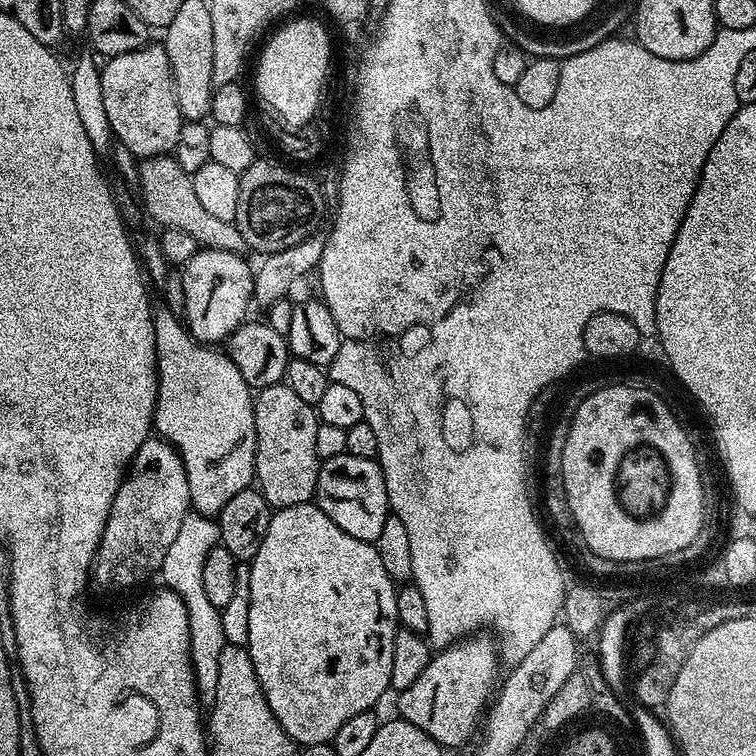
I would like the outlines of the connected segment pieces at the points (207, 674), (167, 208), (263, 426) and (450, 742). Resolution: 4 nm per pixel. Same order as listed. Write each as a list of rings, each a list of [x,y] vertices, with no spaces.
[[[189,511],[182,522],[182,530],[178,530],[178,538],[174,538],[174,543],[170,546],[170,550],[166,554],[162,565],[163,583],[172,591],[179,594],[182,602],[186,606],[186,614],[190,622],[190,654],[192,655],[192,673],[196,676],[196,690],[201,701],[211,701],[218,690],[218,658],[222,654],[226,643],[224,637],[224,620],[221,609],[214,606],[214,602],[210,602],[210,598],[206,598],[206,586],[202,586],[202,566],[206,562],[206,558],[210,554],[212,548],[220,544],[220,526],[215,519],[203,516],[196,511]]]
[[[175,155],[150,156],[141,159],[138,165],[140,174],[138,190],[141,200],[139,203],[145,213],[148,211],[149,218],[154,223],[160,224],[161,229],[183,230],[185,234],[190,234],[190,238],[194,238],[194,242],[200,248],[238,253],[245,251],[244,239],[235,223],[222,222],[222,218],[206,214],[205,208],[198,203],[198,197],[194,195],[192,173],[178,166]]]
[[[283,382],[259,389],[254,399],[254,480],[258,491],[266,498],[268,507],[273,510],[309,503],[316,494],[316,479],[322,463],[315,450],[315,439],[321,424],[315,407],[302,402],[302,398],[298,398],[298,394],[294,394],[294,390],[290,390],[290,386]]]
[[[476,634],[471,638],[459,641],[455,646],[449,646],[437,651],[431,657],[429,664],[422,671],[422,674],[415,679],[414,684],[409,689],[399,693],[400,711],[398,711],[398,716],[401,720],[408,720],[420,730],[425,731],[444,750],[462,747],[471,738],[472,731],[476,728],[476,723],[479,720],[481,723],[482,713],[485,711],[486,705],[490,700],[488,695],[491,692],[493,695],[494,689],[497,687],[496,660],[498,661],[498,644],[488,634]]]

